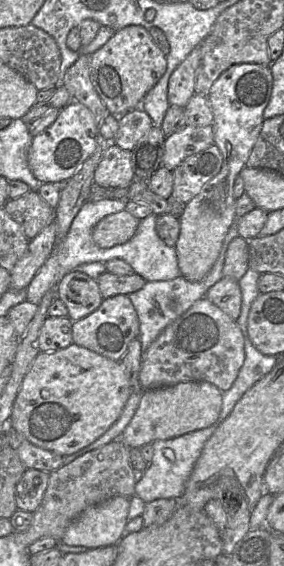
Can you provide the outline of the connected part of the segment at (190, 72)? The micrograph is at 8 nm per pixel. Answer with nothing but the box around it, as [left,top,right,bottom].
[168,36,218,108]

